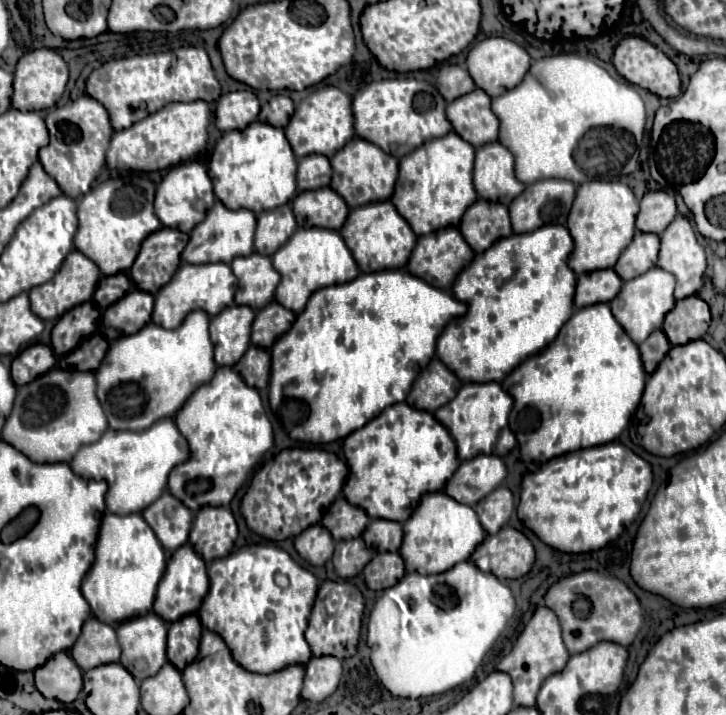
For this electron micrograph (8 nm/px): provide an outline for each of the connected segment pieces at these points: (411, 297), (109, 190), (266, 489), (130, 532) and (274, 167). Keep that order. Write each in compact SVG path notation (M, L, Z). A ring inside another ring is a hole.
M378 271L378 273L362 273L356 279L342 283L342 285L332 285L332 287L324 287L318 289L304 313L300 313L294 321L294 327L290 327L290 331L286 335L282 335L282 339L278 339L278 343L271 348L271 375L269 383L269 405L272 411L276 411L278 419L282 421L286 433L292 439L298 441L306 441L306 443L330 443L336 439L344 439L346 435L350 435L352 431L364 427L372 417L376 417L378 413L382 413L386 407L400 403L406 399L412 381L416 379L416 375L420 373L420 367L426 367L430 363L430 359L434 357L434 349L436 349L436 339L442 333L442 329L448 325L448 321L452 321L454 317L462 317L466 313L466 305L454 297L450 297L446 291L436 289L432 285L428 285L426 281L418 279L416 275L410 275L408 271Z
M126 173L122 177L98 183L90 193L78 201L78 231L74 247L98 263L102 275L116 275L128 271L138 255L140 243L162 227L154 215L154 183L140 173Z
M294 447L280 451L274 461L254 473L242 499L242 515L248 527L270 539L284 541L300 535L306 527L316 525L336 495L342 491L348 467L334 453L318 447Z
M104 513L102 527L98 531L96 561L82 581L82 595L86 595L86 601L90 603L96 619L102 619L102 623L118 625L138 615L148 615L152 611L154 595L164 569L164 547L158 543L158 537L140 513Z
M254 121L244 131L228 131L218 139L210 161L210 179L214 183L216 197L226 207L246 207L254 213L260 213L266 209L280 207L296 195L296 155L282 129Z

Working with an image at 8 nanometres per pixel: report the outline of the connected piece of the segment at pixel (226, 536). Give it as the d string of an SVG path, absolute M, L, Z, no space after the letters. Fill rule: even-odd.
M202 507L194 517L190 545L206 561L226 557L238 537L238 527L228 507Z

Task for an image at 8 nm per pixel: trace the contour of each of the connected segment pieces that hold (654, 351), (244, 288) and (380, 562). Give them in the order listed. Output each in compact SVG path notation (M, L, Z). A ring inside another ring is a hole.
M662 329L654 331L644 343L640 343L640 355L642 355L644 369L646 369L648 375L654 373L654 369L666 357L668 351L670 351L670 341L666 339L666 335L664 335Z
M252 253L246 257L236 257L230 267L238 277L238 305L248 305L254 311L258 311L274 299L280 275L278 271L274 271L270 257Z
M378 553L364 569L364 581L374 591L392 587L404 575L404 561L398 553Z

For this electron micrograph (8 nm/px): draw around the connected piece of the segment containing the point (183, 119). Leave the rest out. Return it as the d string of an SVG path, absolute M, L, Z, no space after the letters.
M198 99L190 103L168 103L160 111L134 123L128 129L114 131L110 149L106 155L112 169L136 169L136 171L160 171L182 161L194 159L208 141L210 103Z

